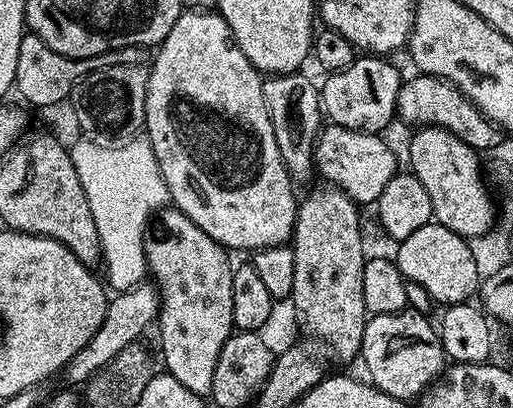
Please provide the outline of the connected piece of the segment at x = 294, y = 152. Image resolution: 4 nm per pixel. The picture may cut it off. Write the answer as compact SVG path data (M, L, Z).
M304 73L270 74L263 82L263 101L267 105L267 113L271 117L271 125L275 129L275 141L279 145L279 153L294 180L300 181L314 174L313 147L317 144L317 135L323 126L321 110L321 92L318 84L312 83Z

